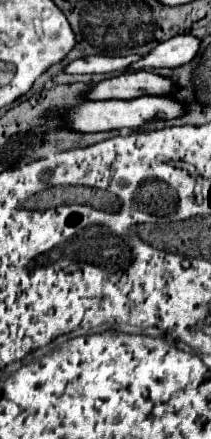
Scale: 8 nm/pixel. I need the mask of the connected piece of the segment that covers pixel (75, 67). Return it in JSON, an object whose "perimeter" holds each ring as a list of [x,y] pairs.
{"perimeter":[[[86,55],[82,59],[74,59],[64,67],[64,73],[122,73],[130,63],[138,61],[138,55],[128,57],[110,57],[110,55]]]}

